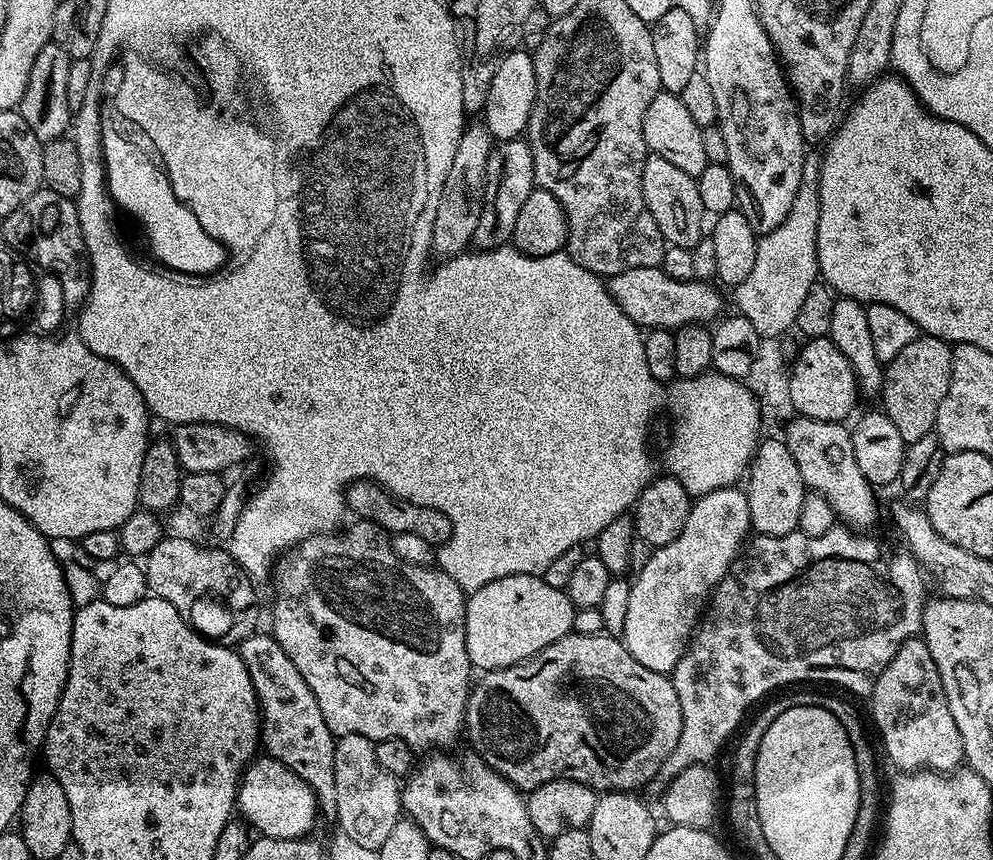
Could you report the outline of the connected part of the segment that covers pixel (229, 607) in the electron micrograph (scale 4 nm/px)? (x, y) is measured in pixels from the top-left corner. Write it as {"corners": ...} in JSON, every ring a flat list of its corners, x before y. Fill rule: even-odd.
{"corners":[[165,535,148,552,142,567,149,593,170,602,183,620,191,621,203,603,216,606,228,620,246,615,256,604,253,581,240,569,231,551,225,549,203,548,184,536]]}

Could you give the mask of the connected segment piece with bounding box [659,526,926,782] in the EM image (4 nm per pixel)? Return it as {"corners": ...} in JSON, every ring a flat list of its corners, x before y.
{"corners":[[837,526,818,538,810,538,797,530,785,536,756,534,747,541,746,551,736,557,720,583,711,591,710,599,703,609,694,635,680,661,674,665,670,673,674,690,678,690,678,702,682,706,682,734,678,734,678,746,674,746,674,754,670,754,670,758,666,758,666,762,660,767,661,781,673,780,682,770,695,764,715,761,714,758,719,754,720,747,727,742,728,735,736,727,737,729,741,727,748,704,754,703,755,700,763,701,769,695,767,692,771,688,780,688,783,684,796,684,799,680,825,680,826,683,837,684,838,687,845,688,856,696,871,697,876,680,882,674,882,670,886,670,894,654,898,654,898,650,905,642,921,635,924,627,926,595,924,596,924,580,920,577,922,569,911,552,901,550,900,553,896,553,894,549,887,548,882,541,868,535,872,534,865,534,863,531,853,530,847,526]]}

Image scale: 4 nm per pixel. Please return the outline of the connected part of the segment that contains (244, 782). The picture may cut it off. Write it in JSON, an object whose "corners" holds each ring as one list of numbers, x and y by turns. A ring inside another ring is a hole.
{"corners":[[267,754,257,755,244,769,240,786,236,789,236,808,253,829,257,828,260,836,270,838,299,840,307,837,311,833,308,831,316,824,316,816,318,817,318,805,312,787,298,778,294,770]]}

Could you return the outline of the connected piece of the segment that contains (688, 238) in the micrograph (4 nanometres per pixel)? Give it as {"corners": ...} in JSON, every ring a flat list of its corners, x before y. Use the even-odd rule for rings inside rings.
{"corners":[[649,155,642,170,642,194,646,198,650,214,654,214,654,222,658,222,658,230,662,230,668,244,693,248,705,235,706,213,698,194,695,176,678,170,678,166,666,162,666,158]]}

